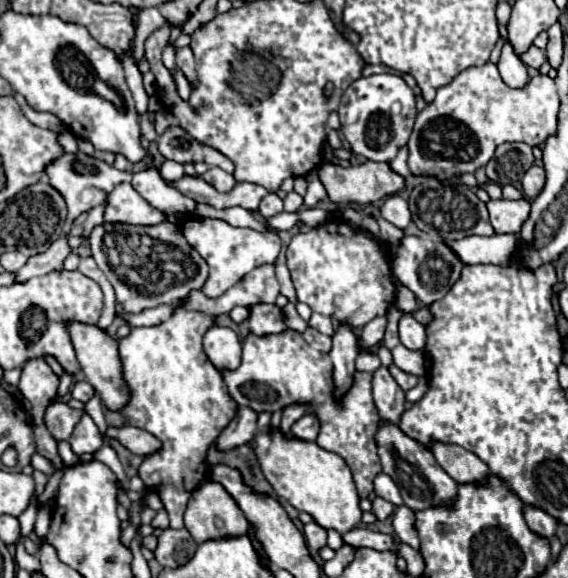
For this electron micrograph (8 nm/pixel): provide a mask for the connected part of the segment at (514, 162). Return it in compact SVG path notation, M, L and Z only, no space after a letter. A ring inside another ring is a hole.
M504 143L496 149L486 165L488 179L498 185L518 185L524 173L532 167L532 147L526 143Z

